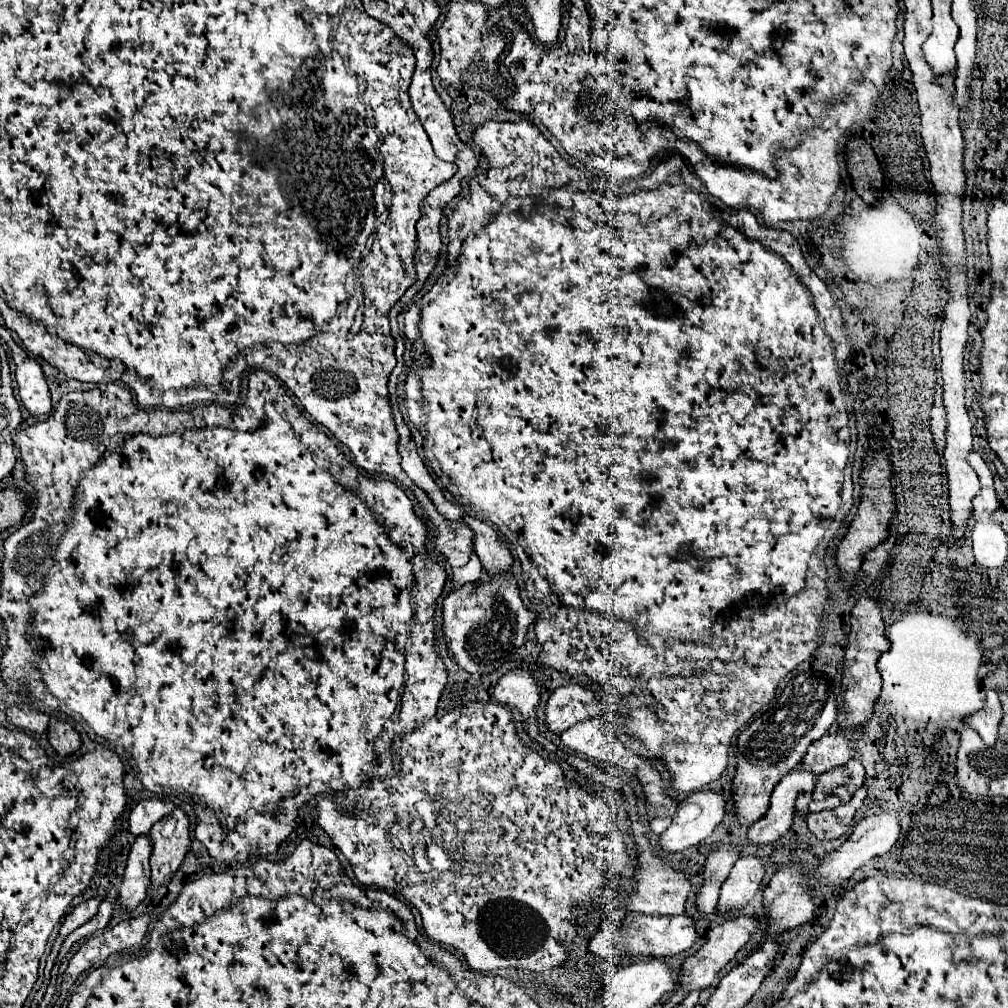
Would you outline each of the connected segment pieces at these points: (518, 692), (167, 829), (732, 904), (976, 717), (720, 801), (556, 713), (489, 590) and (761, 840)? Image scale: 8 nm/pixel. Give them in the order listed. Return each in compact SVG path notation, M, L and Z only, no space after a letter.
M511 671L499 679L493 695L497 697L499 703L505 703L507 707L517 709L523 715L525 733L533 741L537 741L539 729L537 729L537 719L535 719L535 707L539 703L539 687L535 685L533 677L523 671Z
M175 809L149 831L151 837L151 881L153 887L165 885L171 881L173 873L183 863L185 853L189 851L189 819L185 811Z
M753 855L741 857L733 865L727 881L721 885L717 913L741 911L757 893L763 875L765 875L765 871L763 871L761 859L757 859Z
M987 691L985 707L981 711L969 715L963 721L969 727L973 727L987 745L995 745L995 741L997 741L997 727L1001 723L1001 717L1003 717L1003 709L1001 709L1001 701L999 701L997 693L995 691Z
M697 791L677 805L671 825L659 835L659 845L667 853L693 847L713 833L723 815L725 799L719 793Z
M571 683L553 691L545 705L545 723L553 733L563 733L575 723L605 713L607 705L595 699L595 693L583 685Z
M511 573L503 575L503 579L487 579L479 583L479 587L463 587L463 591L453 591L445 601L443 601L443 637L447 639L447 651L449 657L455 659L455 663L465 669L471 675L489 675L515 653L525 641L529 625L535 621L535 613L529 611L521 597L519 597L519 587L515 581L511 581Z
M799 767L791 771L791 775L787 775L787 779L779 783L779 787L775 787L771 795L769 813L747 829L749 843L763 847L783 837L791 829L791 823L793 823L797 795L811 793L815 789L815 783L817 783L817 777L809 775L809 771L803 771Z

